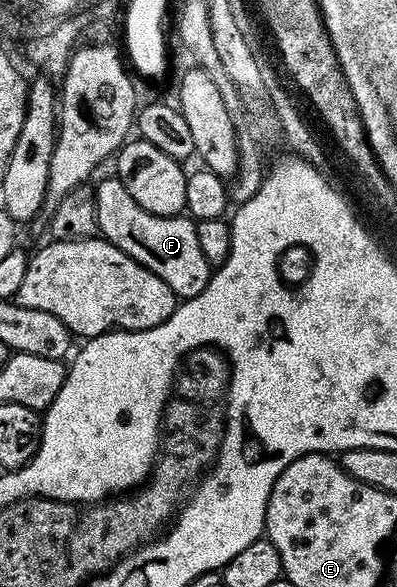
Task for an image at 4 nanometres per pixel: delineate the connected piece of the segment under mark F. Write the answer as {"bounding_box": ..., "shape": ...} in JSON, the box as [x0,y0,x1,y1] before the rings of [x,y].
{"bounding_box":[94,175,212,299],"shape":[[[114,175],[96,185],[94,198],[99,234],[120,247],[120,251],[148,267],[148,271],[164,279],[164,283],[172,287],[179,299],[200,295],[204,287],[208,287],[212,266],[208,259],[204,259],[204,251],[200,251],[200,243],[196,240],[196,224],[189,216],[157,217],[144,211],[144,207],[140,207],[140,203],[128,195],[128,191]]]}

